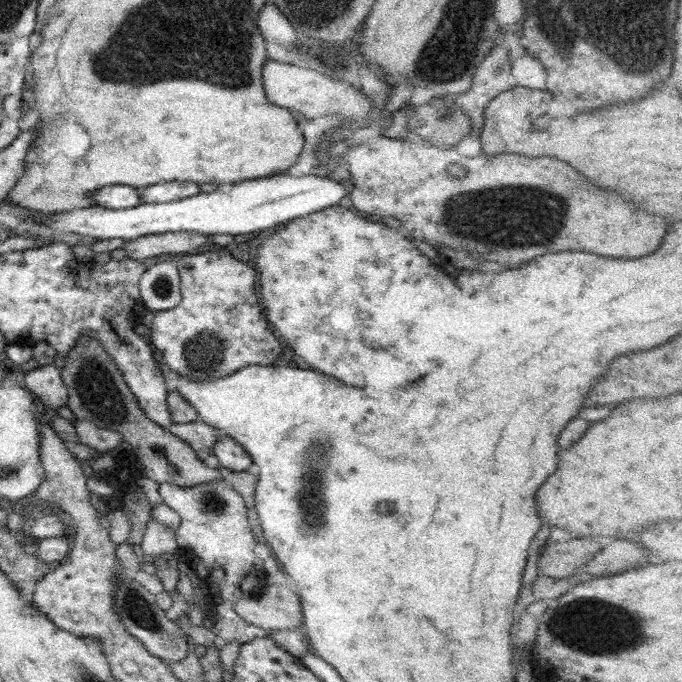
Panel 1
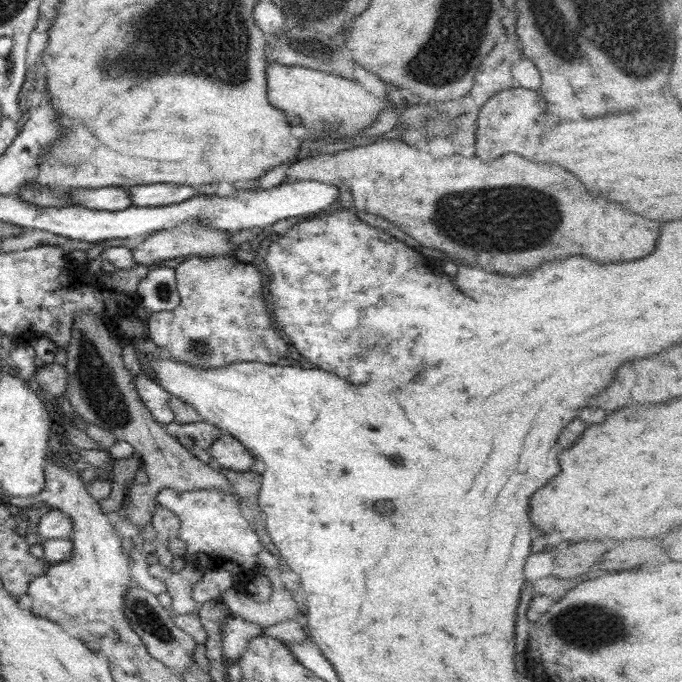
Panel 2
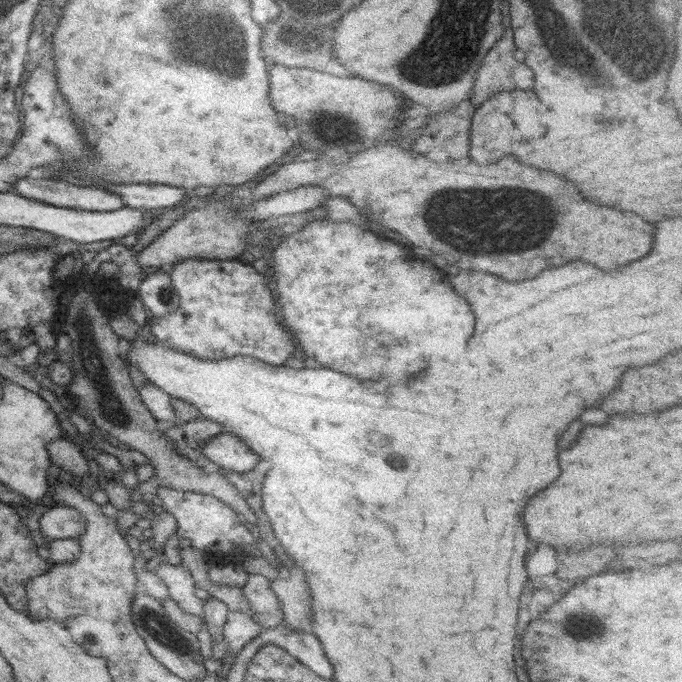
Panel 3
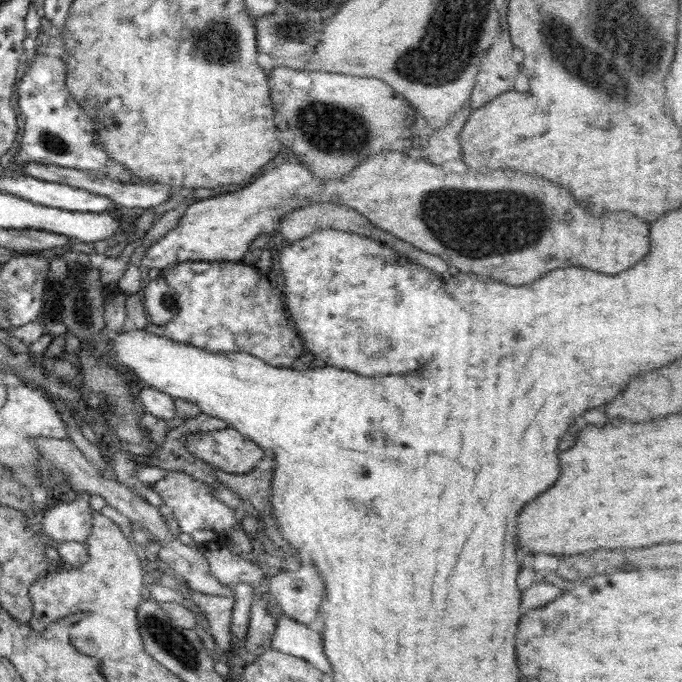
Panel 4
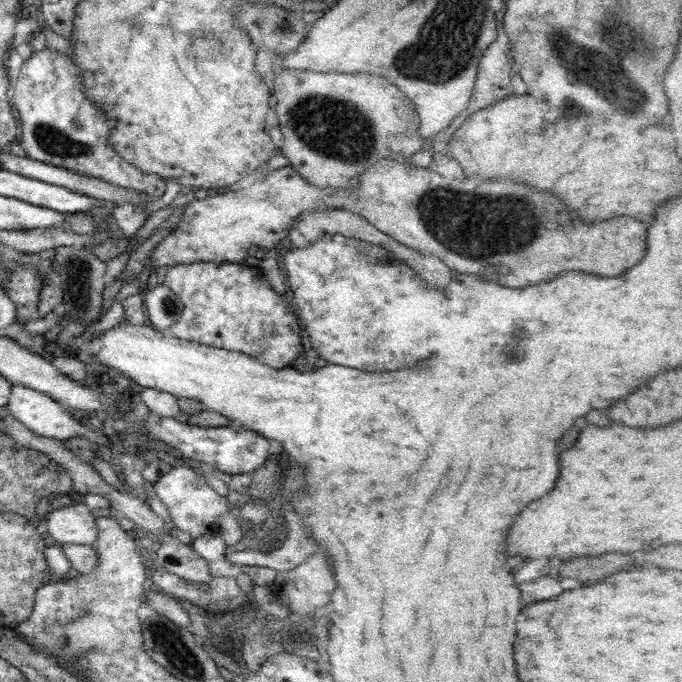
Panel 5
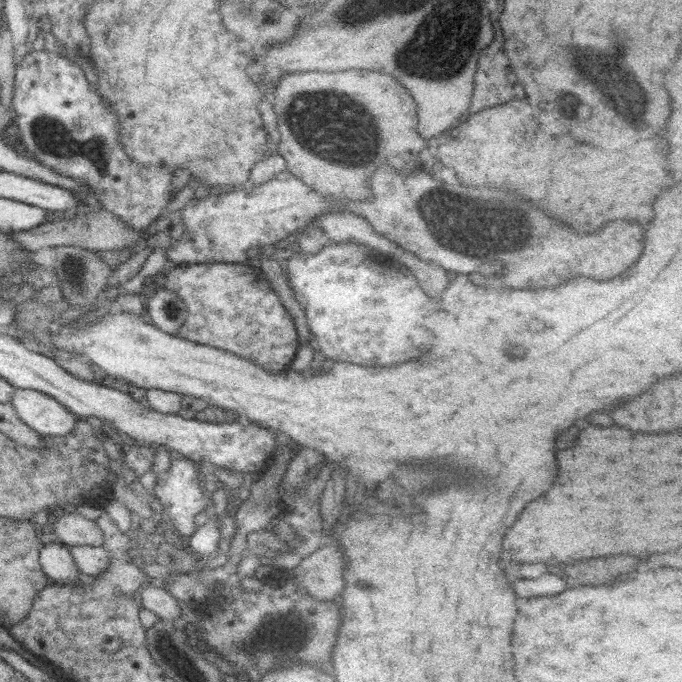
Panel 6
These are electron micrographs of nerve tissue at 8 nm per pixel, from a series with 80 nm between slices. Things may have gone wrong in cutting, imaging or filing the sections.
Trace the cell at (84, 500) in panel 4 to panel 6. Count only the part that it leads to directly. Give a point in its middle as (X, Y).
(74, 531)

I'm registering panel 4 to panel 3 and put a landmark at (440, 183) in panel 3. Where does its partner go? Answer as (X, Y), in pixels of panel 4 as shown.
(440, 183)

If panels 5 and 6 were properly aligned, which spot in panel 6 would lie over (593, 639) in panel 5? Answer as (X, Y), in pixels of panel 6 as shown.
(593, 639)

